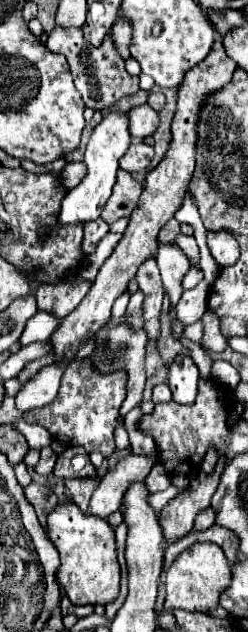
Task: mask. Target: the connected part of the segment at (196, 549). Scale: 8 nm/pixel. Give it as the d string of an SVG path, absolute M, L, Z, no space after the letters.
M195 542L191 548L183 550L171 564L171 568L165 572L165 584L167 584L167 598L163 608L167 612L177 608L189 612L213 610L217 608L217 596L225 588L229 588L229 562L217 544Z

